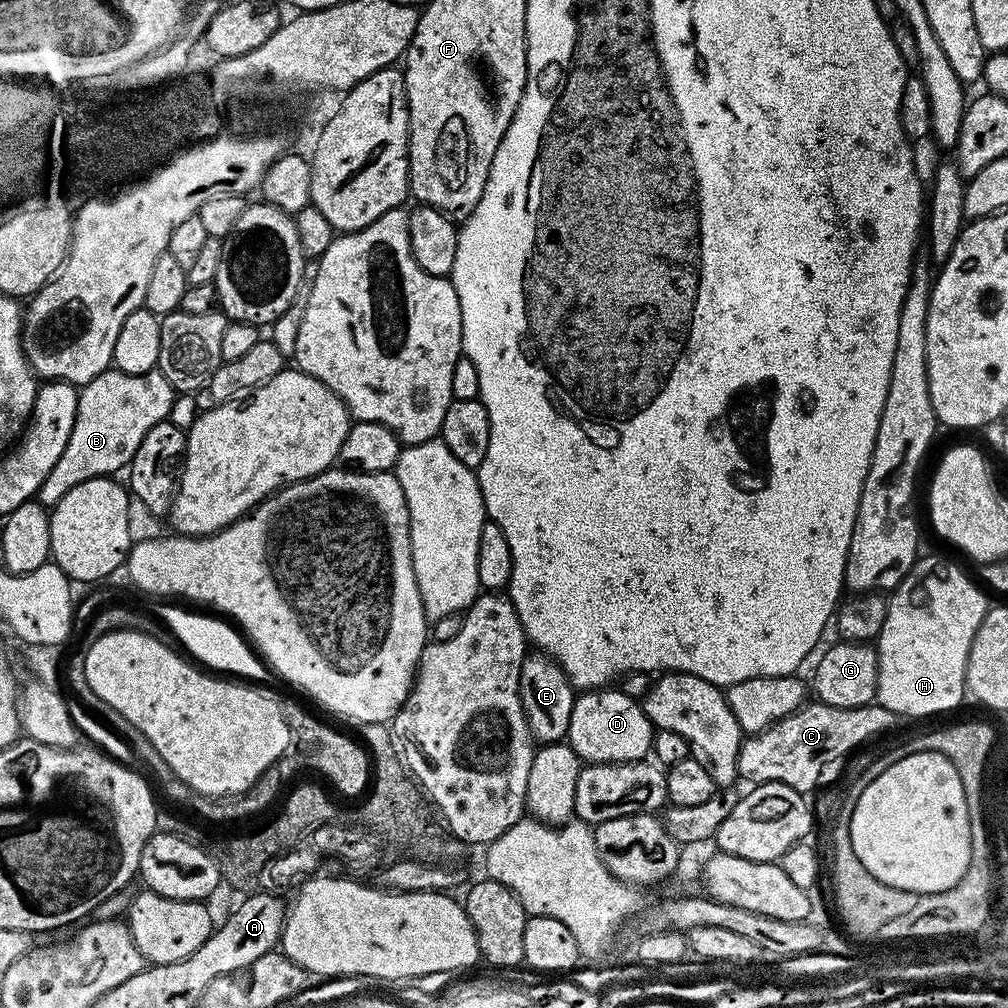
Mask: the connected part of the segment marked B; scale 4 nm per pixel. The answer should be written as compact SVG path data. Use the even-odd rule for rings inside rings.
M109 370L98 374L98 378L83 385L79 389L77 416L74 418L74 428L70 433L70 440L66 443L66 450L62 452L61 458L41 484L38 493L39 503L45 506L54 506L70 490L74 490L74 486L95 476L111 477L119 468L120 471L127 469L134 458L134 450L138 450L138 445L141 444L142 438L146 438L150 426L169 419L173 415L171 413L172 399L174 399L174 393L170 382L166 382L166 378L159 370L153 370L144 376Z

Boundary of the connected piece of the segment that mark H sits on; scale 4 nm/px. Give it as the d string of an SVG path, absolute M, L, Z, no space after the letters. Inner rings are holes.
M928 556L925 560L924 557L917 559L906 578L902 578L902 582L887 597L886 622L874 644L878 662L876 700L897 717L932 716L935 712L948 712L958 707L960 699L966 696L970 646L990 607L990 601L984 597L985 589L973 580L958 565Z

